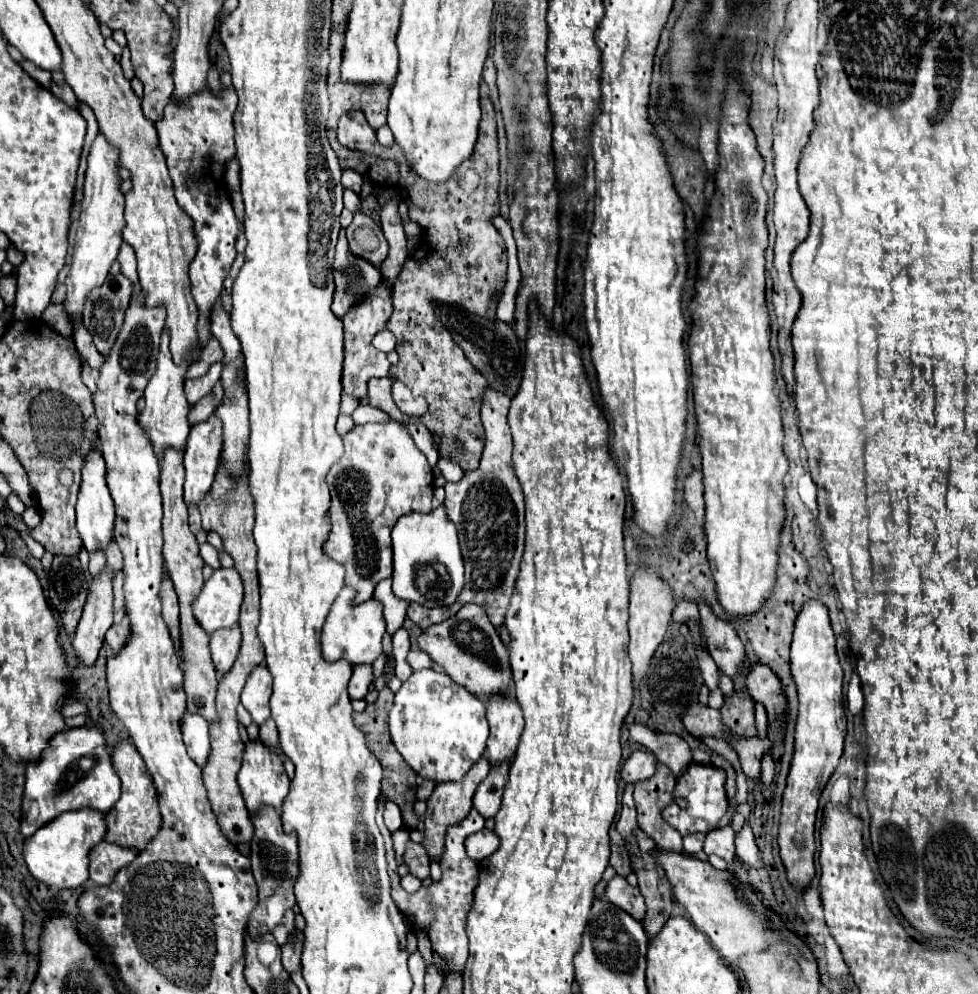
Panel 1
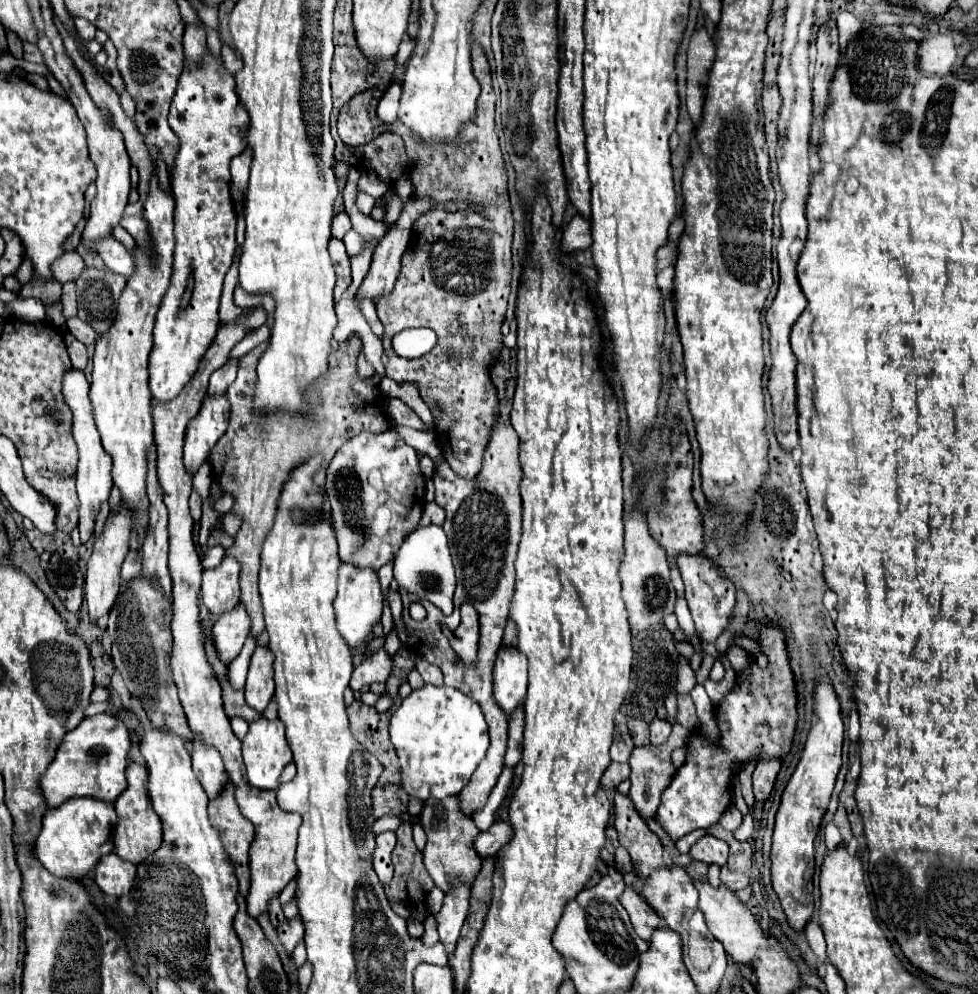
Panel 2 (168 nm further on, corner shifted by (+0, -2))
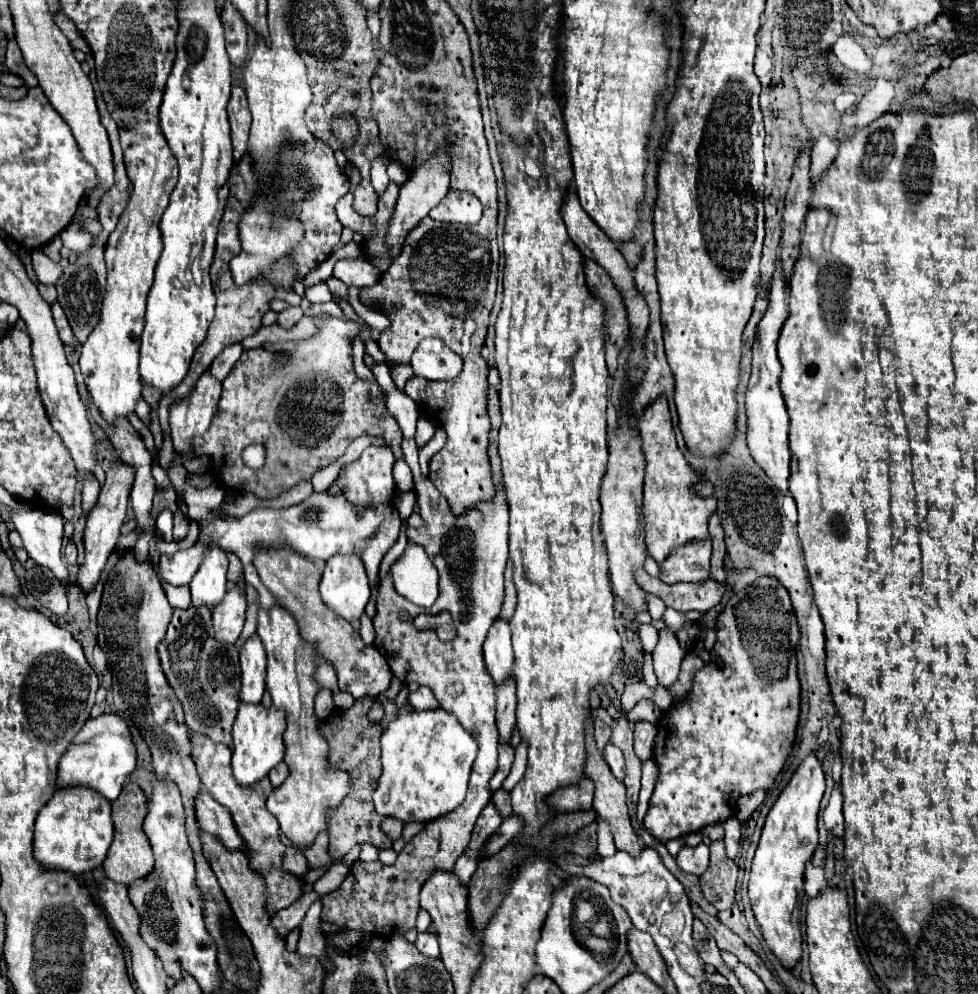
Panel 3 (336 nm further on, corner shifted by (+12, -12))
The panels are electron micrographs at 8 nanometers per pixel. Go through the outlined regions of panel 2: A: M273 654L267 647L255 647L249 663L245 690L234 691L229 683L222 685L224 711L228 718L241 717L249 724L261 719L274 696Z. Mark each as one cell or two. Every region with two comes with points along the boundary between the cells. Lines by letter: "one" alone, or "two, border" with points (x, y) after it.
A: two, border (243, 691), (245, 701), (261, 714)

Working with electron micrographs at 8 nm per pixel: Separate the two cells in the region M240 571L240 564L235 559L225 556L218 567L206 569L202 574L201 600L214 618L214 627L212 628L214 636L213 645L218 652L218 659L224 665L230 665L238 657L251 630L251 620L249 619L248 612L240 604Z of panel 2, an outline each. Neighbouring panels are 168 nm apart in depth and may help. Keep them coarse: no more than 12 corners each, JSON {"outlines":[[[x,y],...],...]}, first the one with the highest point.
{"outlines":[[[240,564],[203,571],[201,600],[214,619],[240,604]],[[239,604],[215,618],[213,645],[230,665],[249,637],[251,620]]]}

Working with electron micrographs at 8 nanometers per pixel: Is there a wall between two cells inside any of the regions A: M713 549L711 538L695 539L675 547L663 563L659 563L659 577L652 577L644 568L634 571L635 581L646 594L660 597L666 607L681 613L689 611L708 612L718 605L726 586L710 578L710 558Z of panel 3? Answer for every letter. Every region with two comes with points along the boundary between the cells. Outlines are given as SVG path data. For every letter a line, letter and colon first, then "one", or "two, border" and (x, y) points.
A: two, border (659, 577), (662, 581), (670, 583), (676, 581), (700, 582), (705, 578), (709, 578)

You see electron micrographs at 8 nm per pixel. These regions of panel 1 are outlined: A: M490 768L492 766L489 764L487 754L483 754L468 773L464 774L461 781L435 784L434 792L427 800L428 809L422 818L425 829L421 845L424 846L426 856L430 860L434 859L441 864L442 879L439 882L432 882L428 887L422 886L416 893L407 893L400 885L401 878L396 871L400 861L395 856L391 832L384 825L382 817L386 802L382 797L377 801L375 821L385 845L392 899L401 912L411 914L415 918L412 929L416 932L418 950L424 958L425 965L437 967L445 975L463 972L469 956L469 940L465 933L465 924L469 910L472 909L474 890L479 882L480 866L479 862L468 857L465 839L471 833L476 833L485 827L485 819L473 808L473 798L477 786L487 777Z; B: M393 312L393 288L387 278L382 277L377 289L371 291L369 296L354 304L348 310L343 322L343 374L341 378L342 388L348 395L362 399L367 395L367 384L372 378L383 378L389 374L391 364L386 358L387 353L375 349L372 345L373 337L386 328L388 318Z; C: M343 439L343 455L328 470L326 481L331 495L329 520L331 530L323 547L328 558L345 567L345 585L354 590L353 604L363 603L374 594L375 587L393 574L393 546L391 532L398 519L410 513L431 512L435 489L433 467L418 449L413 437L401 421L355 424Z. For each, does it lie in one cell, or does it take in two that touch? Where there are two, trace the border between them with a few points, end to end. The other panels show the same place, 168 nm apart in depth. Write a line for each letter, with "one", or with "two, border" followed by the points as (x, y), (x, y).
A: two, border (473, 808), (462, 820), (451, 825), (446, 830), (444, 847), (439, 861)
B: one
C: one

